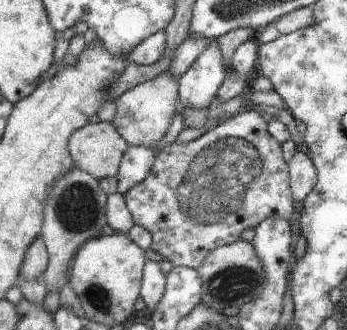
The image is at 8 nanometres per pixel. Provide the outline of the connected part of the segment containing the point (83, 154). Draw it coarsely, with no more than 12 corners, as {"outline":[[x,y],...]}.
{"outline":[[113,122],[89,123],[71,139],[78,167],[118,177],[129,143]]}

